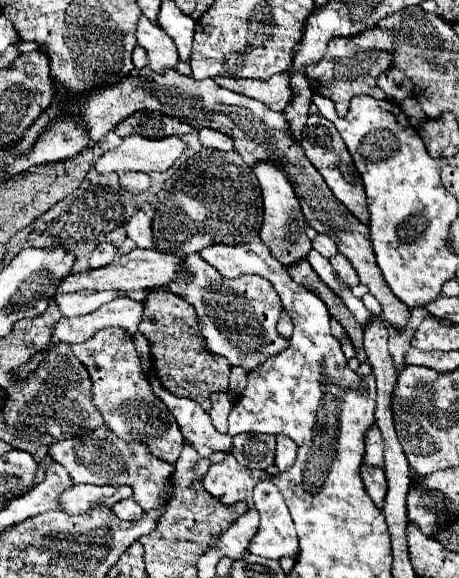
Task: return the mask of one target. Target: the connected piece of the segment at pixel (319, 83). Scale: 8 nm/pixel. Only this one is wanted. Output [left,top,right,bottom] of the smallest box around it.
[307,28,393,116]

